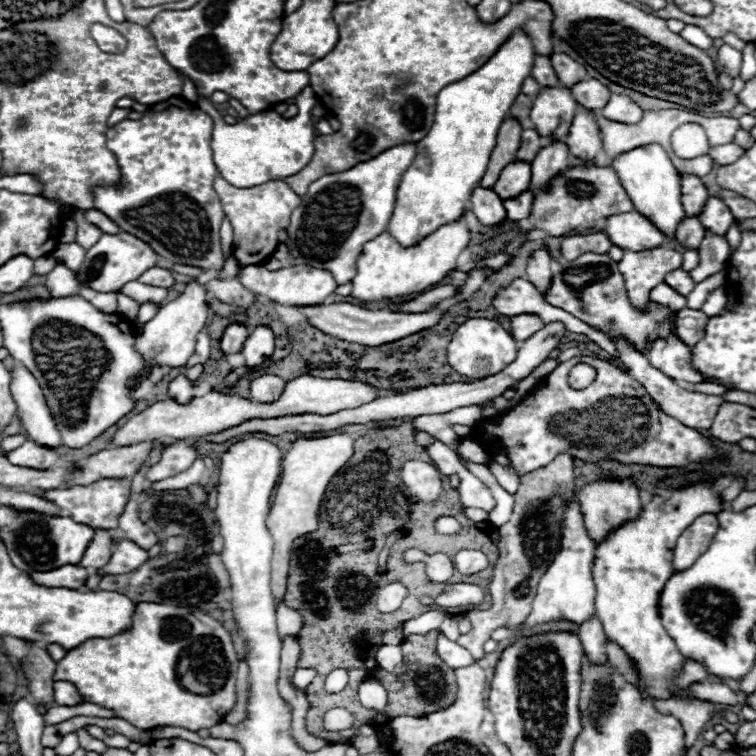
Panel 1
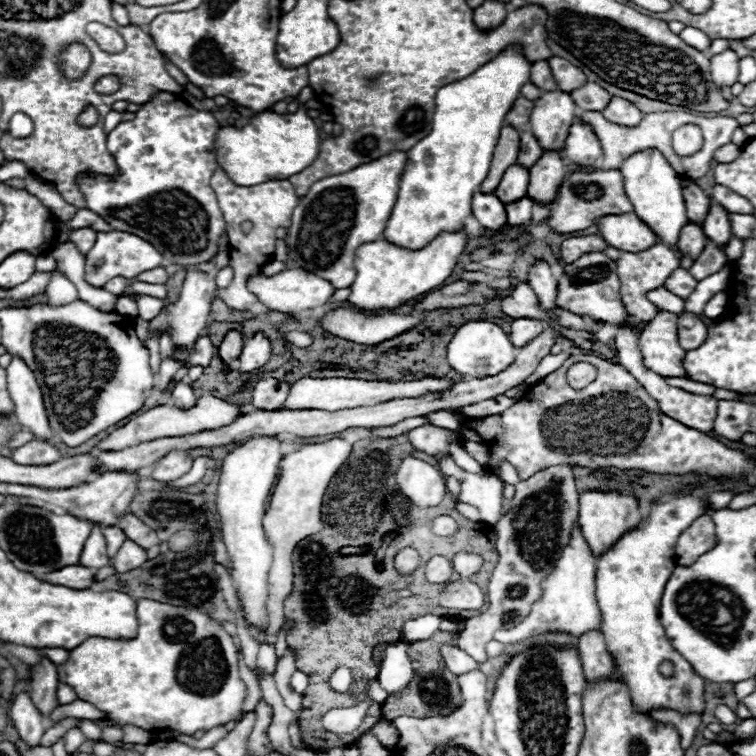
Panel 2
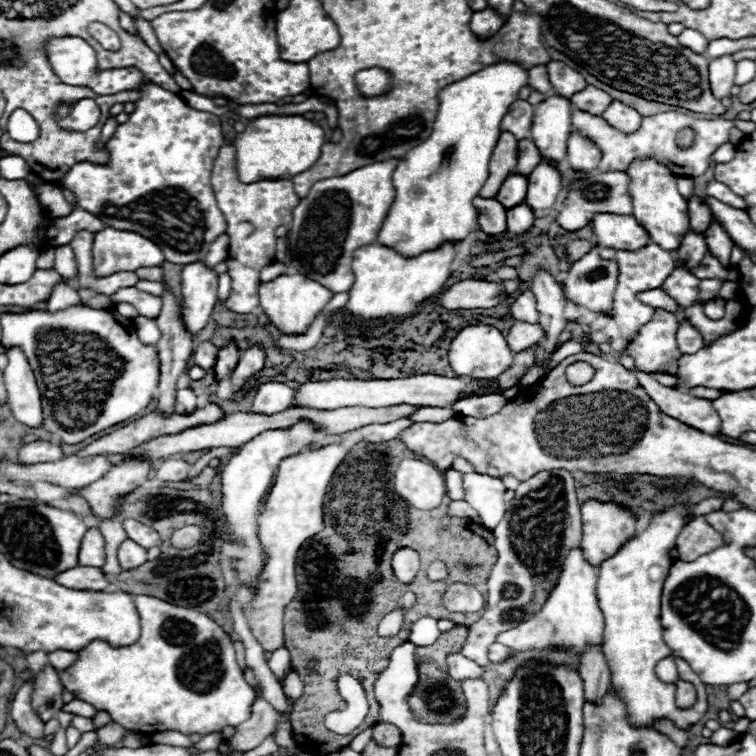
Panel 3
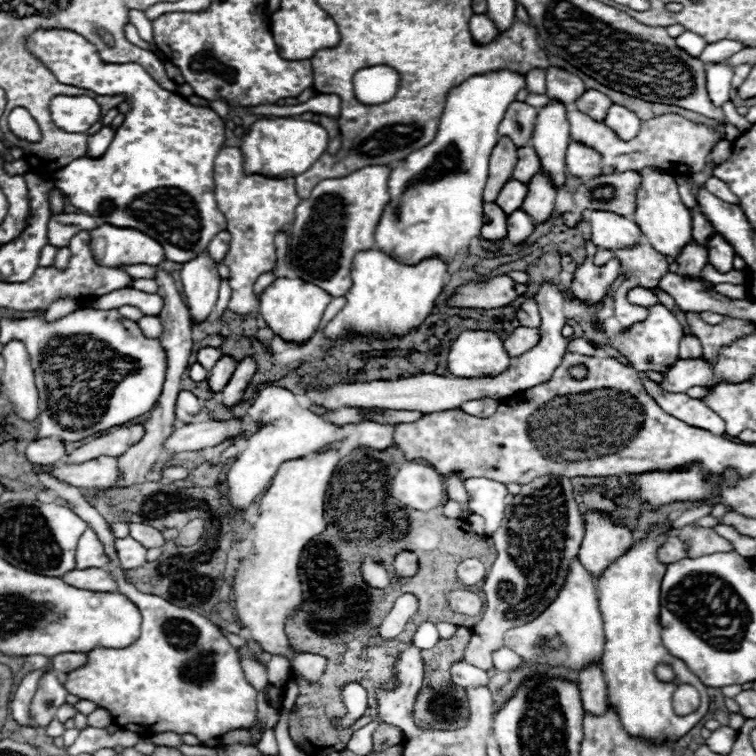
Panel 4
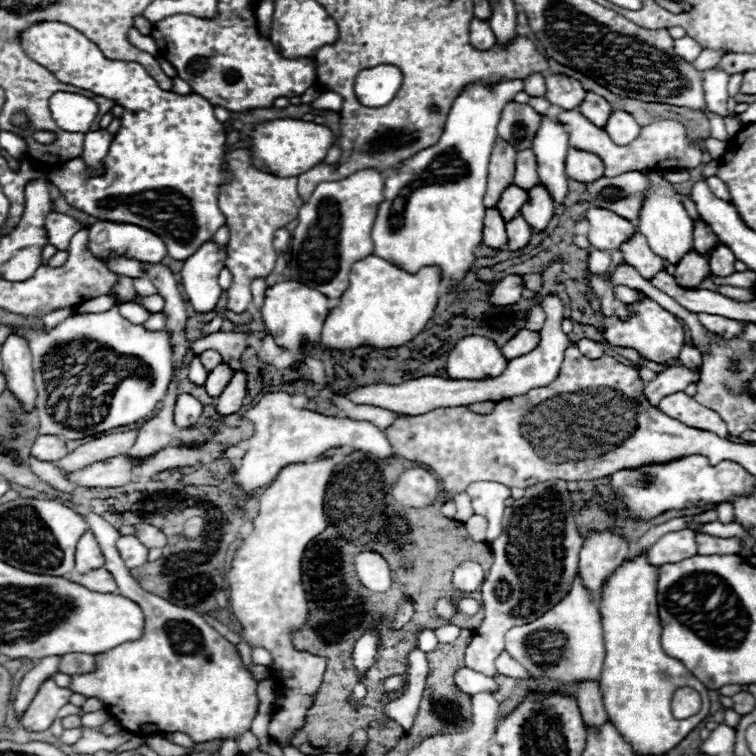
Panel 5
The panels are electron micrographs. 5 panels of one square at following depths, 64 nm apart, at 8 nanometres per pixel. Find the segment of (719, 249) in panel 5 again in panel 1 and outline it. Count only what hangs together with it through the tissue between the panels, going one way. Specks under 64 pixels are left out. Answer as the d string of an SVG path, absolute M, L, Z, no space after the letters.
M710 196L704 210L702 210L702 214L700 214L700 220L702 220L702 224L708 232L718 234L718 236L726 236L728 228L734 222L734 216L726 208L726 204L722 204L722 200Z

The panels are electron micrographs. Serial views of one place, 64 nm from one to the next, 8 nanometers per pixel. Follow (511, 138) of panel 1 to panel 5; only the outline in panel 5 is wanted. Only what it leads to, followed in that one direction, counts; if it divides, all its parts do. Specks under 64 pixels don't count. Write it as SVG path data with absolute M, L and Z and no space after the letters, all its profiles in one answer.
M498 140L490 156L488 190L484 196L486 208L494 208L502 196L502 190L506 190L512 184L514 164L516 164L516 150L506 140Z

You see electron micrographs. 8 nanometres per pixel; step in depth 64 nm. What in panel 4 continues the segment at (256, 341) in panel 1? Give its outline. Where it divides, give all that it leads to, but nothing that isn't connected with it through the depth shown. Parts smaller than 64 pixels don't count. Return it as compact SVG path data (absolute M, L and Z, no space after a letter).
M246 358L246 360L242 360L236 366L230 382L224 388L224 398L222 398L224 406L232 408L232 406L236 406L236 404L242 402L244 390L246 390L246 386L248 386L248 382L250 382L250 378L252 378L254 372L256 372L256 362L252 358Z

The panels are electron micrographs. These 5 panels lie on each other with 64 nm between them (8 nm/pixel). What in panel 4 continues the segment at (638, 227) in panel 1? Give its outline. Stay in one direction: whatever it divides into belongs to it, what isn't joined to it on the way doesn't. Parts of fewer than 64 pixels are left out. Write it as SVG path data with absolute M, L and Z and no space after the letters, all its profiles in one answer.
M606 210L590 212L590 226L592 226L590 240L598 248L618 250L634 246L642 238L642 232L638 230L638 224L634 220L628 220L624 216Z

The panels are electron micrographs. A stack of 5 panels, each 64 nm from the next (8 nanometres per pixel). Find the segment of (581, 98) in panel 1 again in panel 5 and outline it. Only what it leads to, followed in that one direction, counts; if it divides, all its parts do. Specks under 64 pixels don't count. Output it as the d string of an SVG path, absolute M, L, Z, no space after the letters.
M588 92L586 98L584 98L584 102L580 104L580 112L588 120L592 120L592 124L598 124L598 128L604 128L606 122L608 122L608 118L610 118L612 108L610 108L610 104L602 96L598 96L594 92Z

